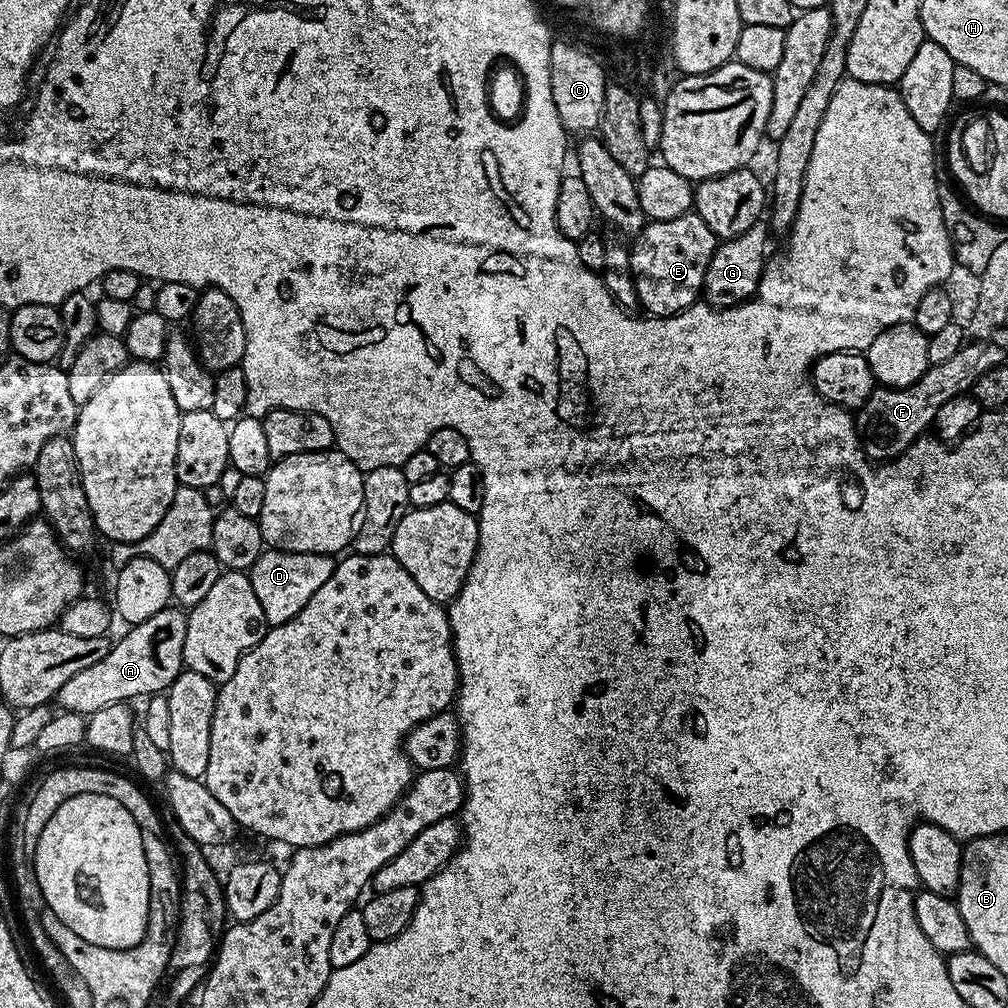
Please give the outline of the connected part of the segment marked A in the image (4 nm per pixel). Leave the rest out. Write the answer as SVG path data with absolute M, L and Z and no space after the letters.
M169 606L154 614L154 618L146 618L146 622L131 625L128 633L109 647L102 662L94 662L94 666L80 670L56 691L55 703L60 703L64 707L61 709L68 714L91 714L111 704L132 702L135 696L167 693L185 667L183 643L187 622L183 607Z

